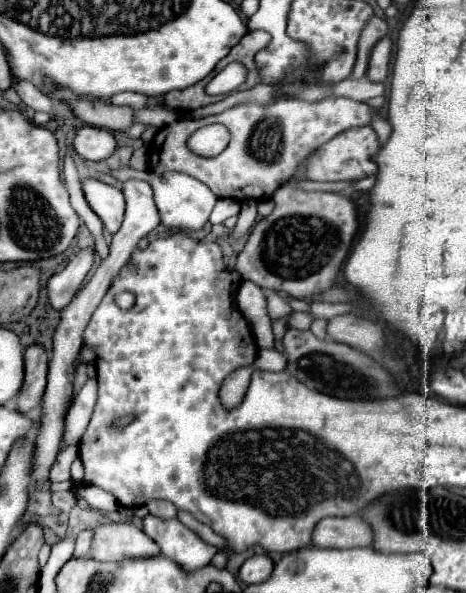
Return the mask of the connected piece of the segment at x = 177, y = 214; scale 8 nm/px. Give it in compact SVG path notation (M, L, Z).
M135 170L133 178L141 178L151 184L161 222L171 230L199 230L199 228L203 228L203 224L209 220L209 214L217 202L215 194L211 194L211 190L207 190L207 186L203 186L203 182L195 182L195 178L191 178L187 174L175 174L175 172L151 174L147 170L143 170L143 172Z

